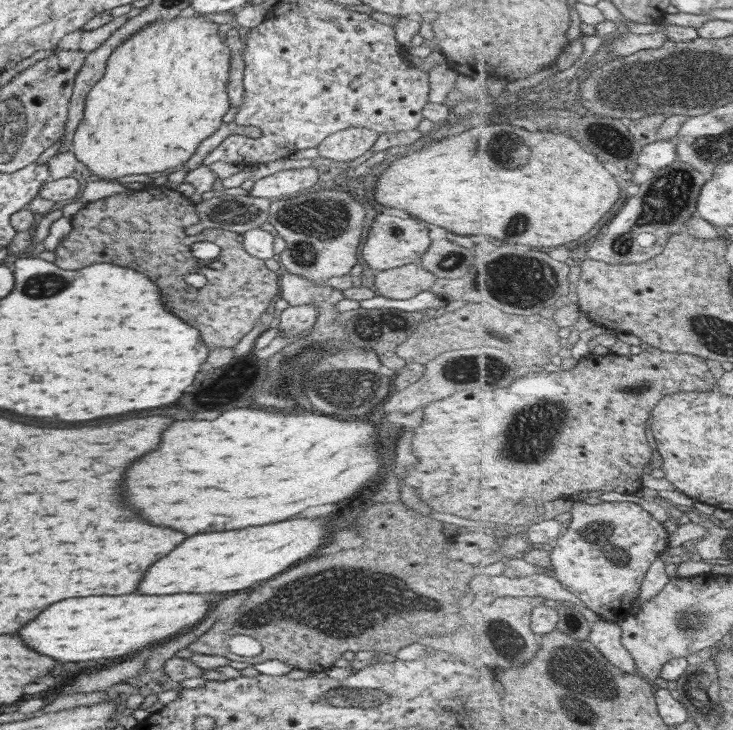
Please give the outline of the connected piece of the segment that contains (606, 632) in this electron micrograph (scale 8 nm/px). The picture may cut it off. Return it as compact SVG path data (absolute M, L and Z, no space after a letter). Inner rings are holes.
M600 620L592 623L589 640L619 669L628 673L639 672L635 657L623 644L620 623Z

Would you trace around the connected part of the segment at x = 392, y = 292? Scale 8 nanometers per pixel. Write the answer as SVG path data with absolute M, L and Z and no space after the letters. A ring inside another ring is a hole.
M418 262L407 263L403 266L376 271L373 286L379 296L391 300L405 300L428 290L434 283L435 277Z

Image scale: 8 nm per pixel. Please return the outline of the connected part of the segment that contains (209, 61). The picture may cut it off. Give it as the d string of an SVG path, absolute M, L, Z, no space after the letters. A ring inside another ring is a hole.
M196 13L192 17L173 17L171 20L156 20L150 22L137 33L129 35L121 45L108 56L104 66L103 76L89 89L85 101L83 101L83 114L77 123L75 132L72 134L71 148L69 152L76 158L76 162L82 171L82 175L99 180L117 180L127 174L153 174L153 172L163 172L176 166L185 164L193 152L197 150L199 142L207 136L211 136L222 123L221 118L229 109L228 102L228 72L231 49L221 40L222 27L211 21L205 21L201 14Z

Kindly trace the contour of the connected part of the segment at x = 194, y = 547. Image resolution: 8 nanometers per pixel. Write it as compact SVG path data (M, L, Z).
M295 518L269 526L195 534L185 538L171 554L151 564L137 588L137 594L179 594L179 592L235 592L259 584L283 572L297 560L313 554L325 542L333 518Z

